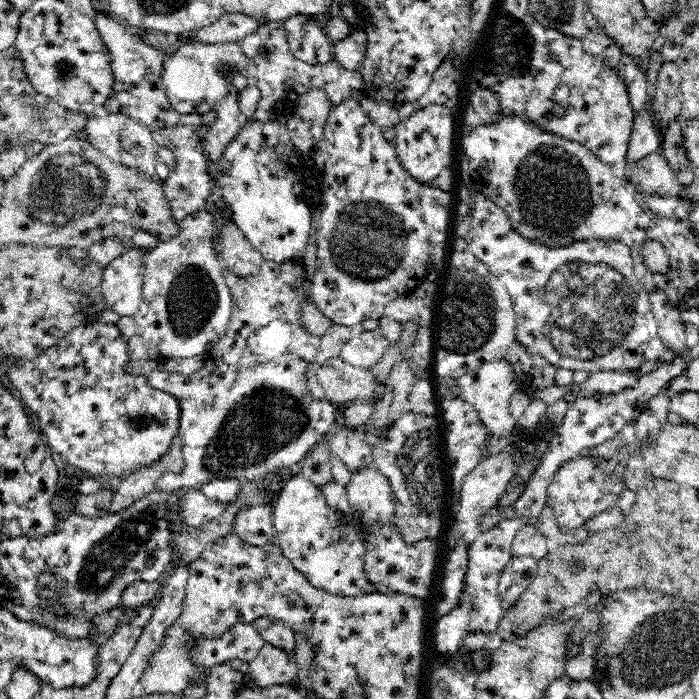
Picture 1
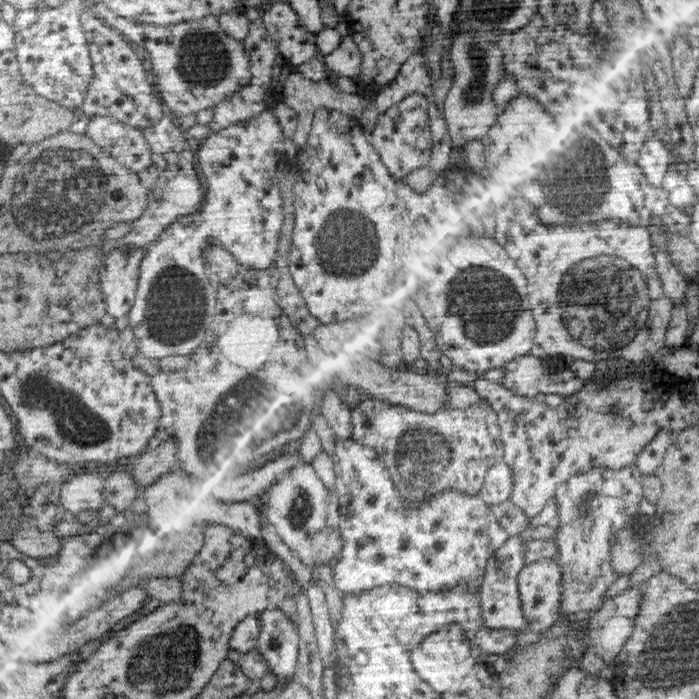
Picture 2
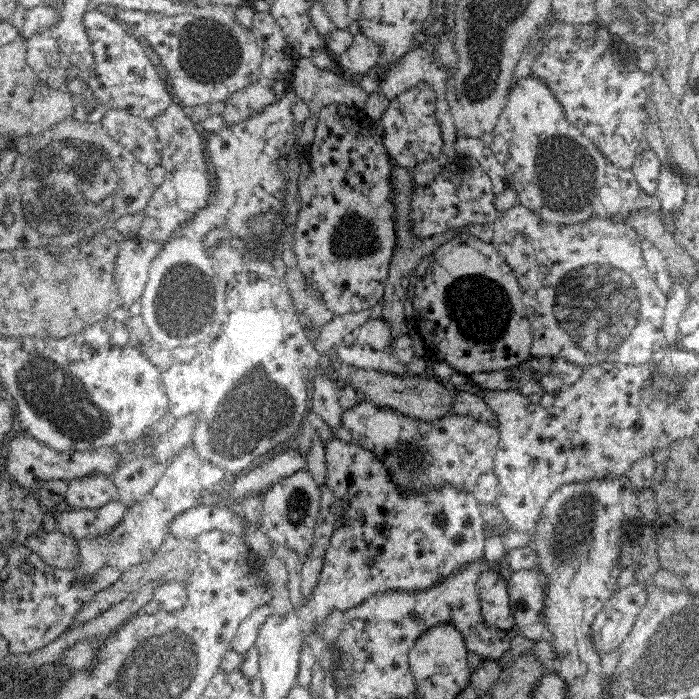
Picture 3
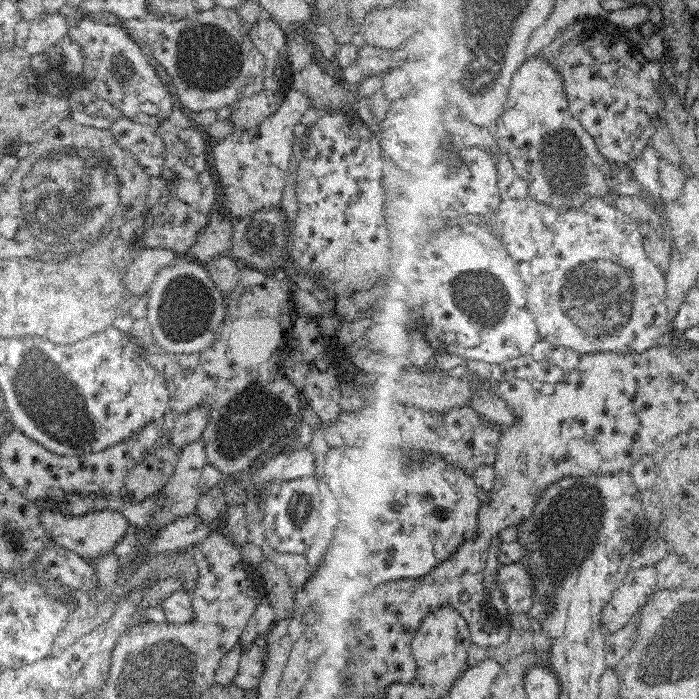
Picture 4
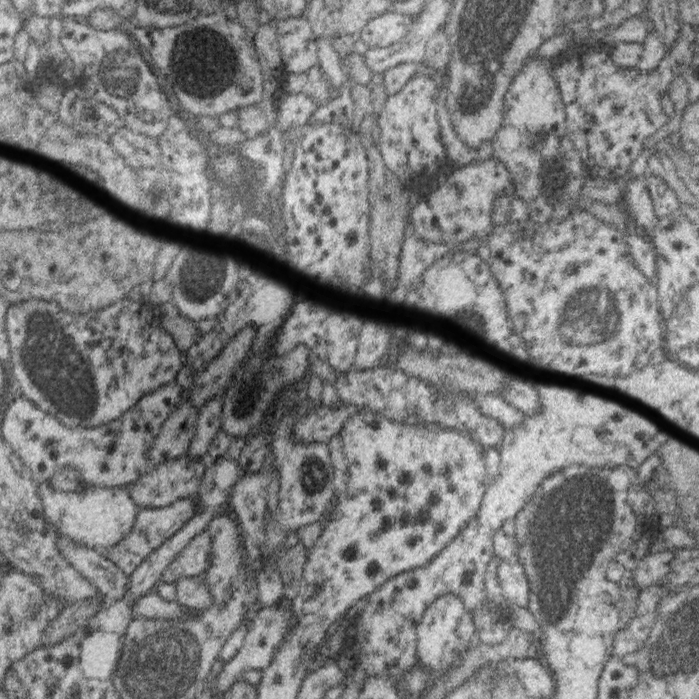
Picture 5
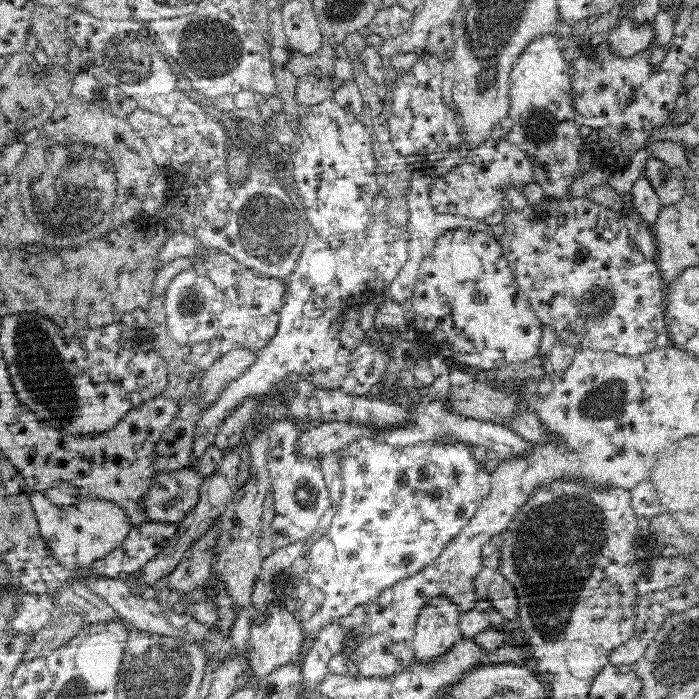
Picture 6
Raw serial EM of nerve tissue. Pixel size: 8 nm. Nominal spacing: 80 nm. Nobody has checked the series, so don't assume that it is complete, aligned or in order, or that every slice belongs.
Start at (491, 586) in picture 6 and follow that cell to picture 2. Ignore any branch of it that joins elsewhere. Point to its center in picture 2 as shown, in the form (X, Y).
(540, 582)

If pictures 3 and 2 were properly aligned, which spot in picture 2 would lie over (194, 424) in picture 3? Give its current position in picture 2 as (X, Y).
(188, 430)

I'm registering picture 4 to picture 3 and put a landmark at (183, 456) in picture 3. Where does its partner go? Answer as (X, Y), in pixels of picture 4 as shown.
(182, 464)

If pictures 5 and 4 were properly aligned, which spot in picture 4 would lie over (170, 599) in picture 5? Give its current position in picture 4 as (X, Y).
(164, 617)

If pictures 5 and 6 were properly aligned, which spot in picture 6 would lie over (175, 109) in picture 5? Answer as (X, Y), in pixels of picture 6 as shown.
(183, 92)

